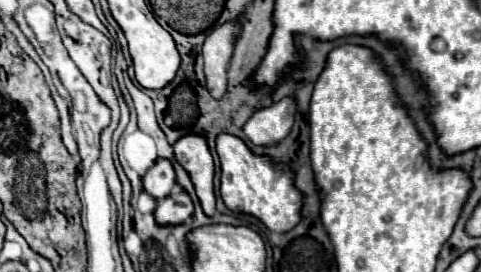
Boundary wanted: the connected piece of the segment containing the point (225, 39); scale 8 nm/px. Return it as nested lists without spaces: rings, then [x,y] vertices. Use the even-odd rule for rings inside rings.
[[[231,21],[213,29],[203,43],[203,71],[207,89],[213,99],[221,99],[225,95],[227,83],[227,65],[233,55],[233,43],[237,41],[237,31],[241,29],[239,21]]]

